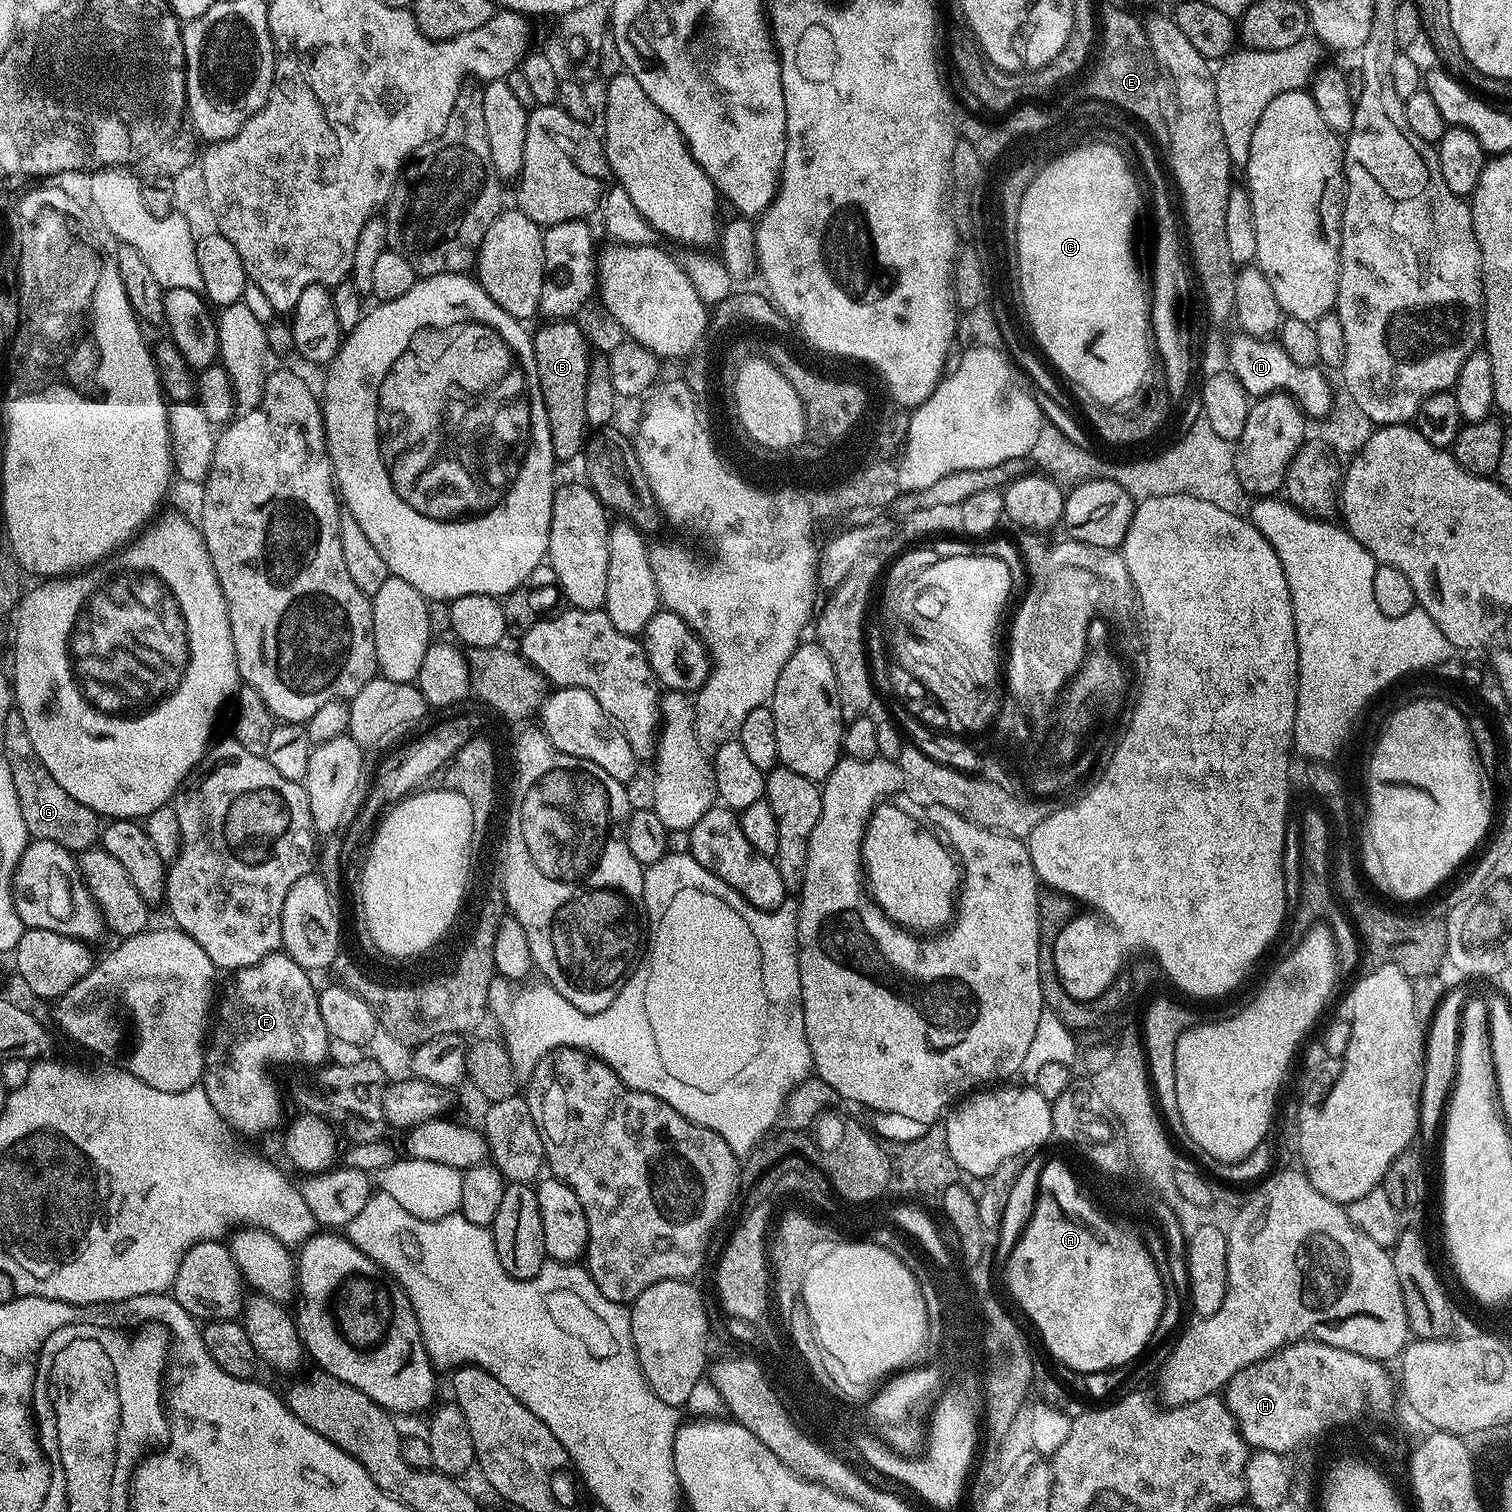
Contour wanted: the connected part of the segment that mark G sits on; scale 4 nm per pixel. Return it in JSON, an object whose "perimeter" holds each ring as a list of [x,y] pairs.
{"perimeter":[[[13,710],[6,714],[2,736],[6,762],[10,762],[10,778],[14,778],[14,791],[18,793],[18,806],[22,806],[22,822],[26,822],[29,837],[32,840],[58,842],[58,846],[73,854],[87,852],[101,839],[101,817],[90,810],[90,806],[82,806],[78,798],[70,798],[70,794],[66,794],[66,790],[62,790],[58,782],[54,782],[54,774],[50,774],[46,766],[42,766],[38,754],[34,754],[34,746],[30,746],[26,722],[22,722],[20,712]]]}

